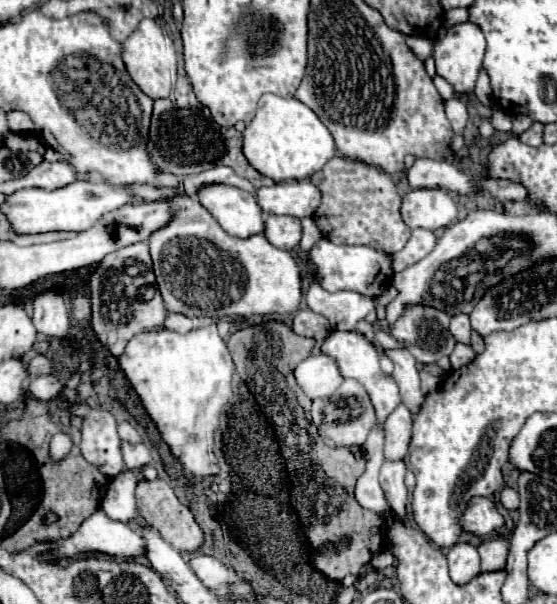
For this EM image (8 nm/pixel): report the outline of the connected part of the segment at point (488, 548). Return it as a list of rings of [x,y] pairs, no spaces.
[[[487,541],[479,545],[481,555],[481,571],[499,571],[505,567],[509,553],[507,541]]]

